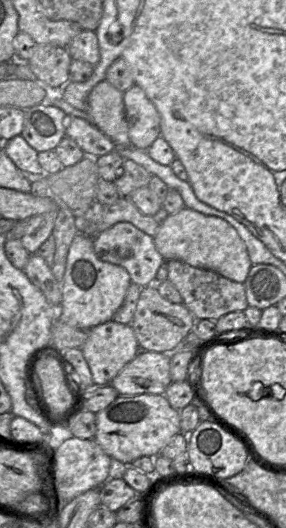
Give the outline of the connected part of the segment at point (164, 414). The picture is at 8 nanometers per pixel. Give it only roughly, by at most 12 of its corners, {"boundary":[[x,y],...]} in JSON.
{"boundary":[[164,394],[119,395],[94,440],[117,466],[156,457],[180,430]]}

